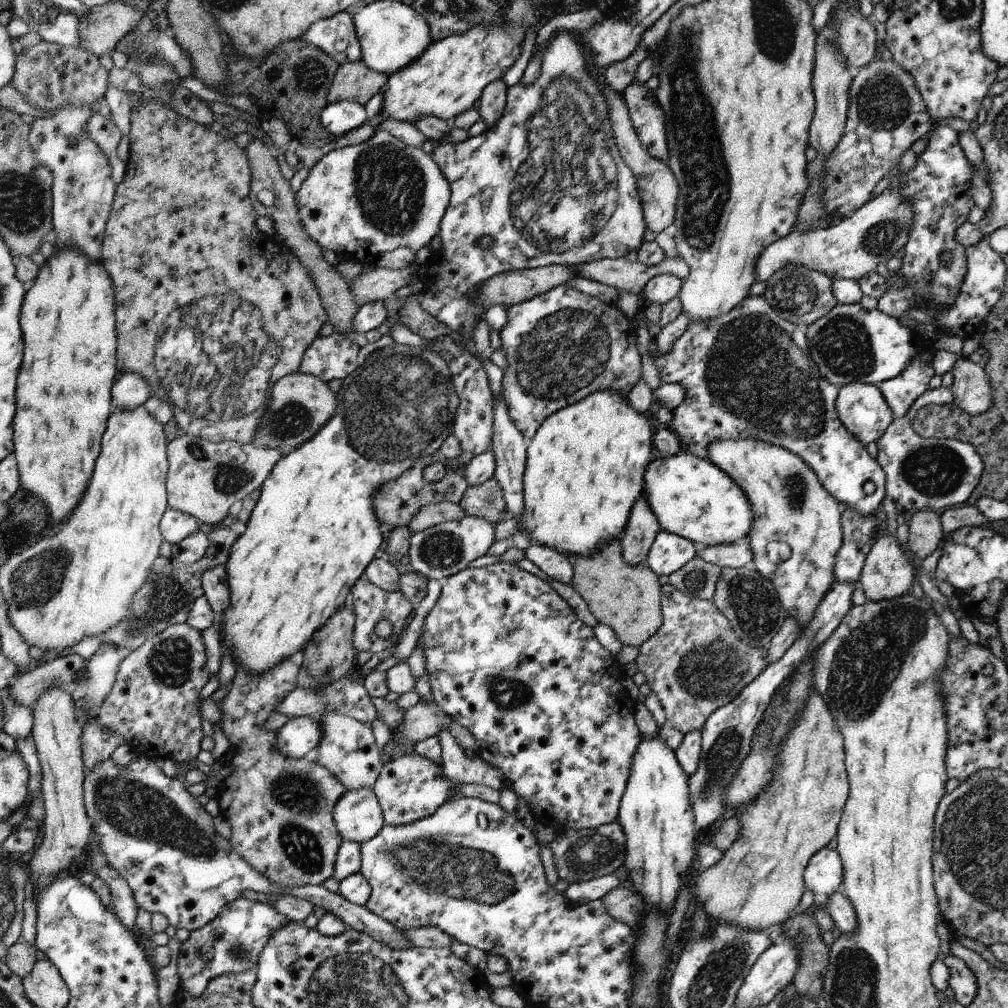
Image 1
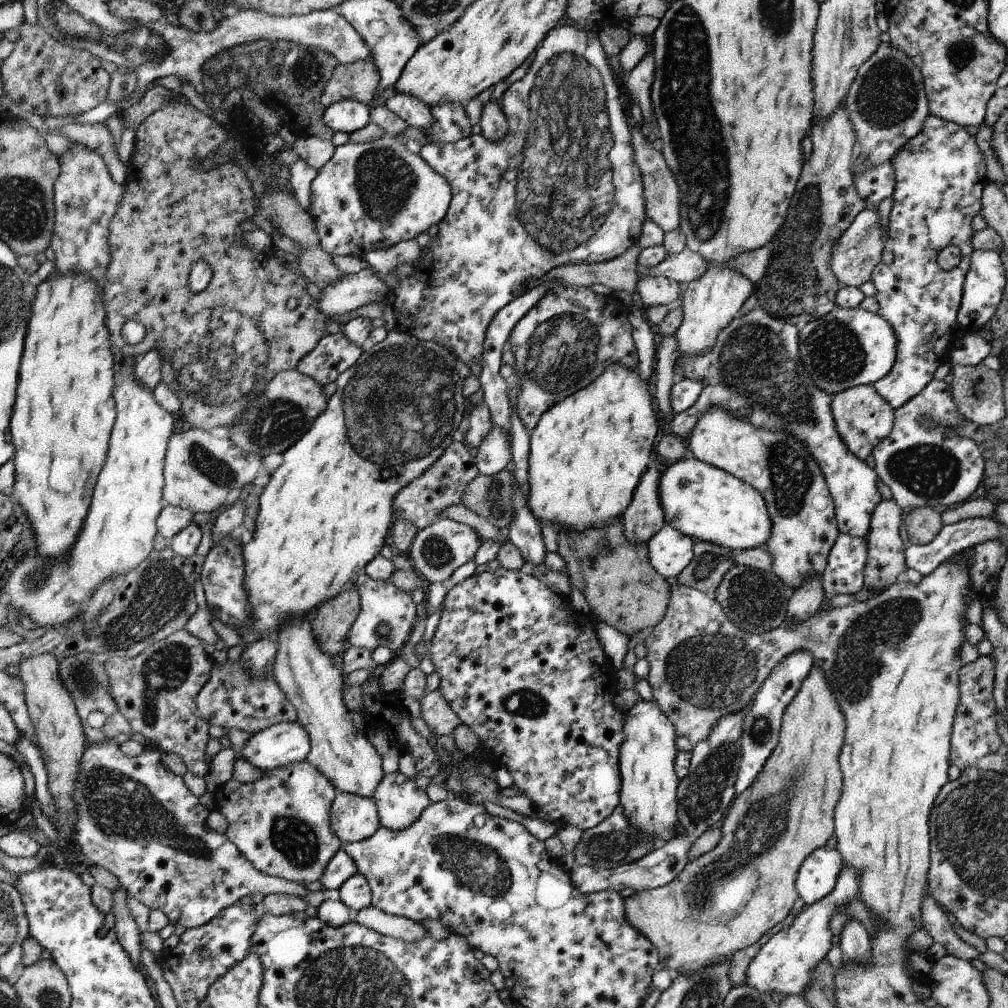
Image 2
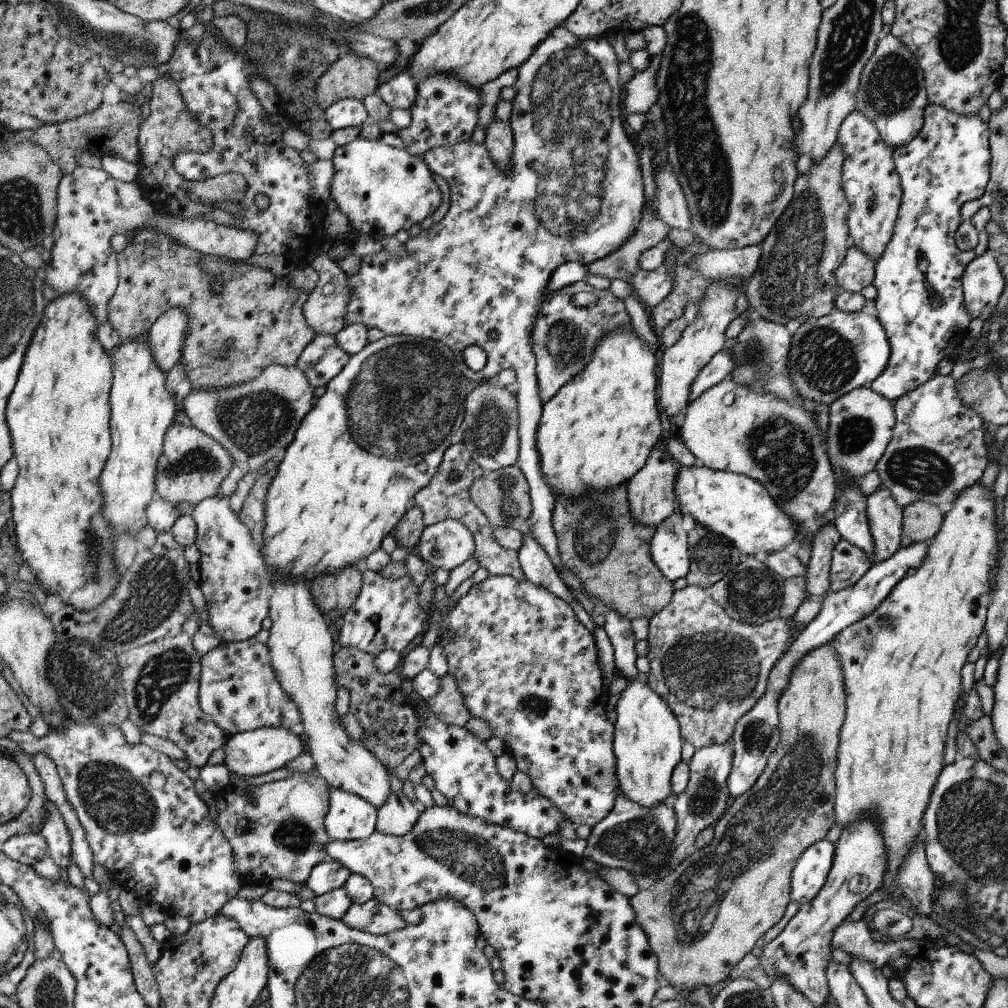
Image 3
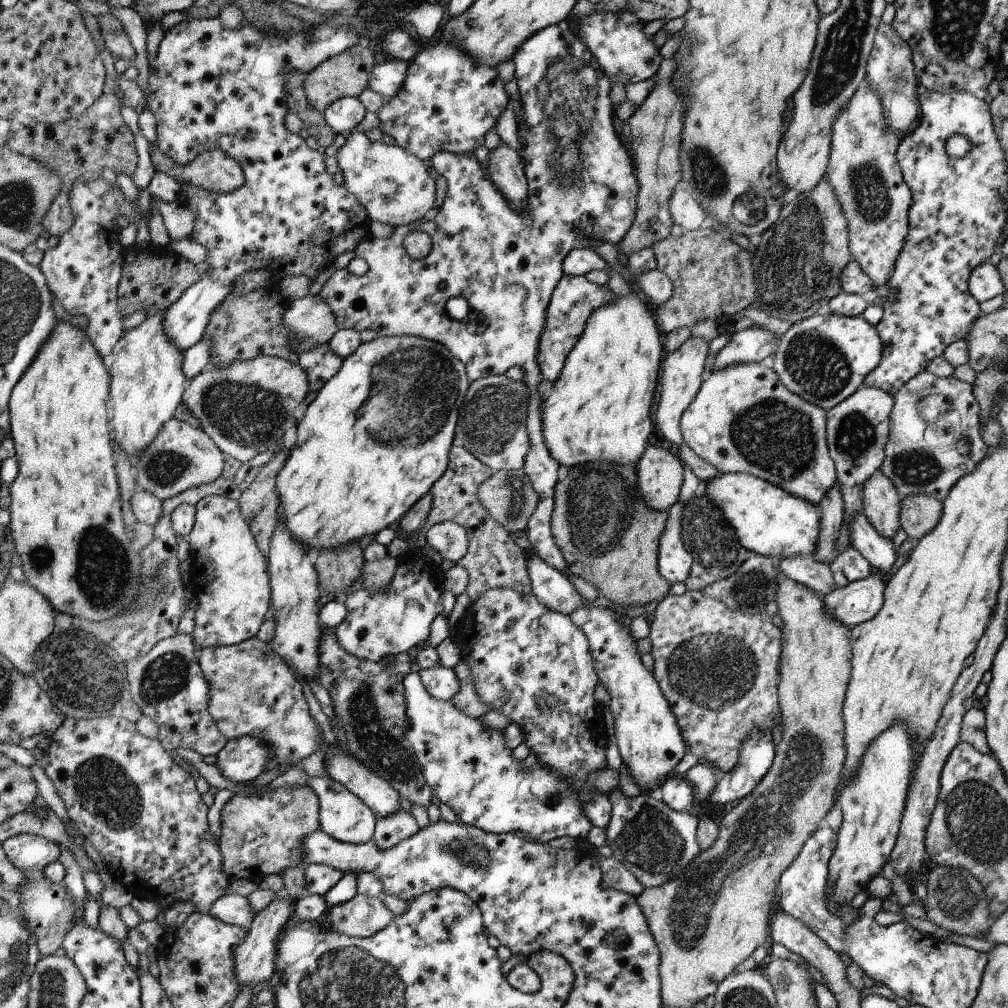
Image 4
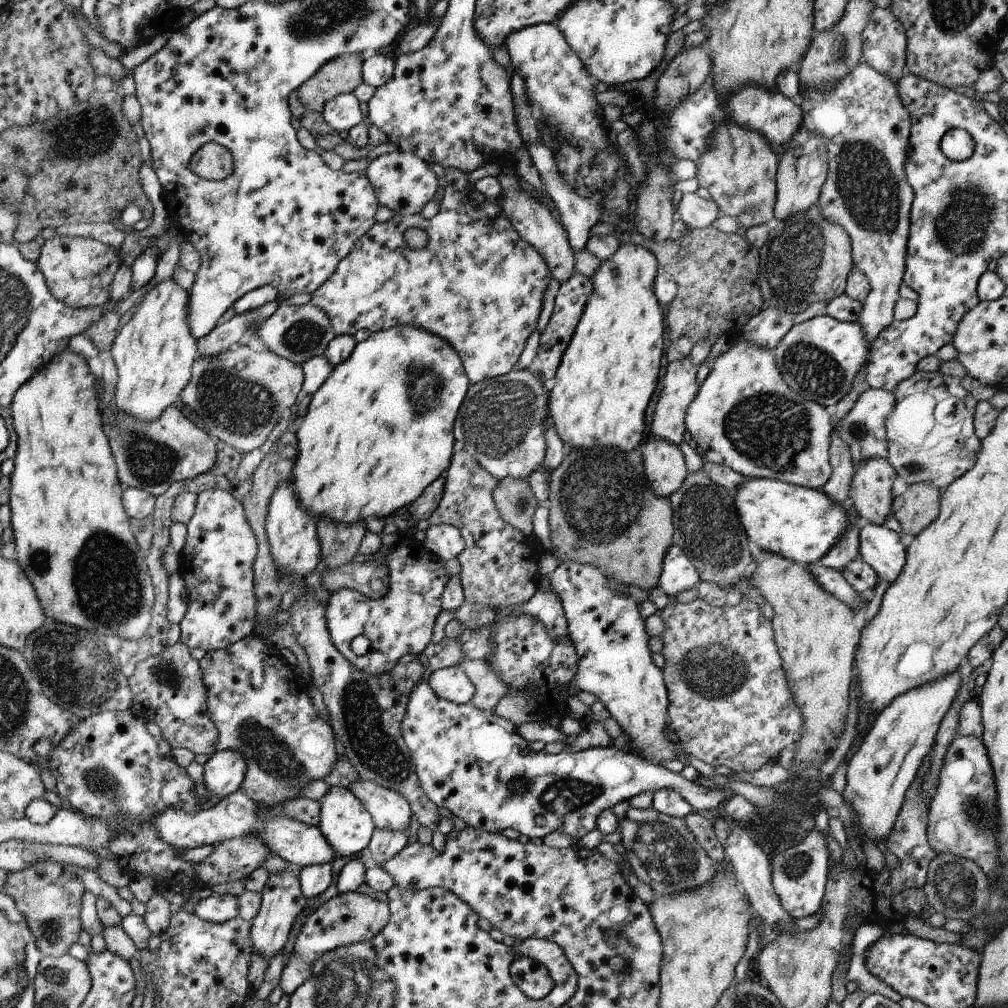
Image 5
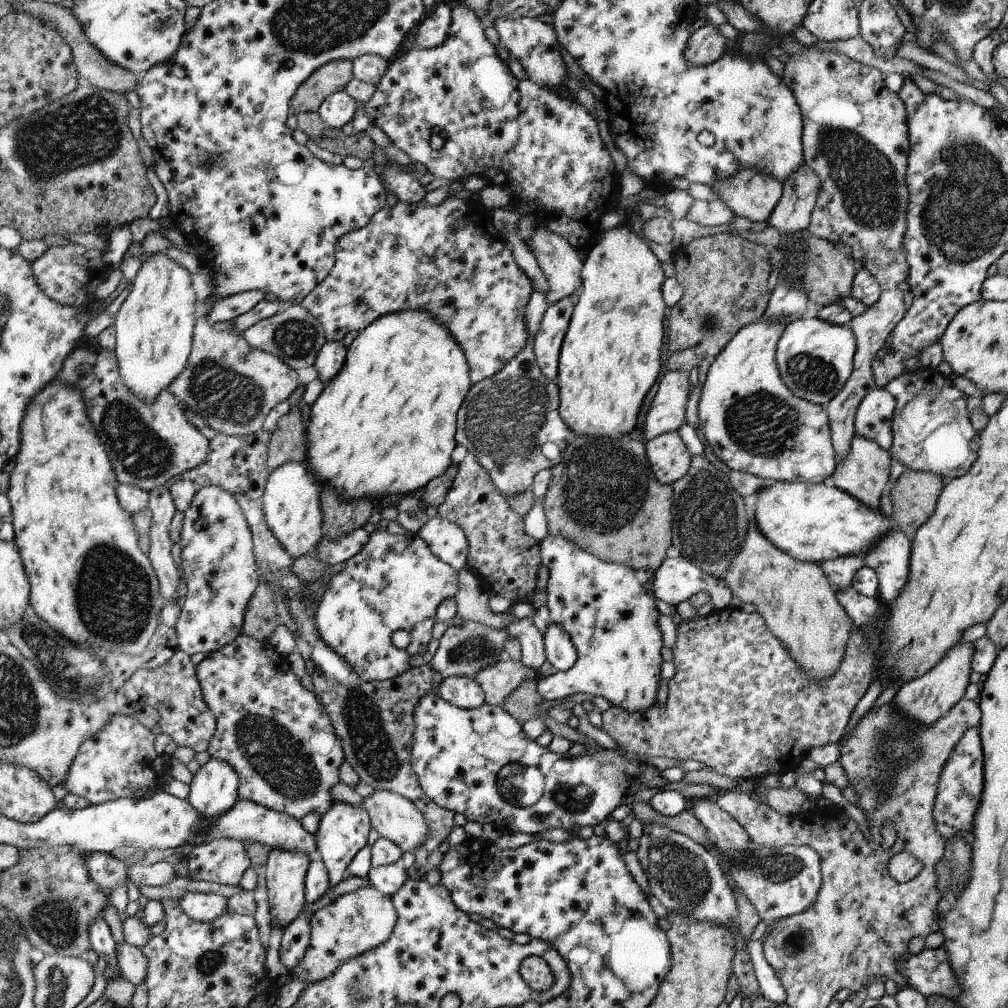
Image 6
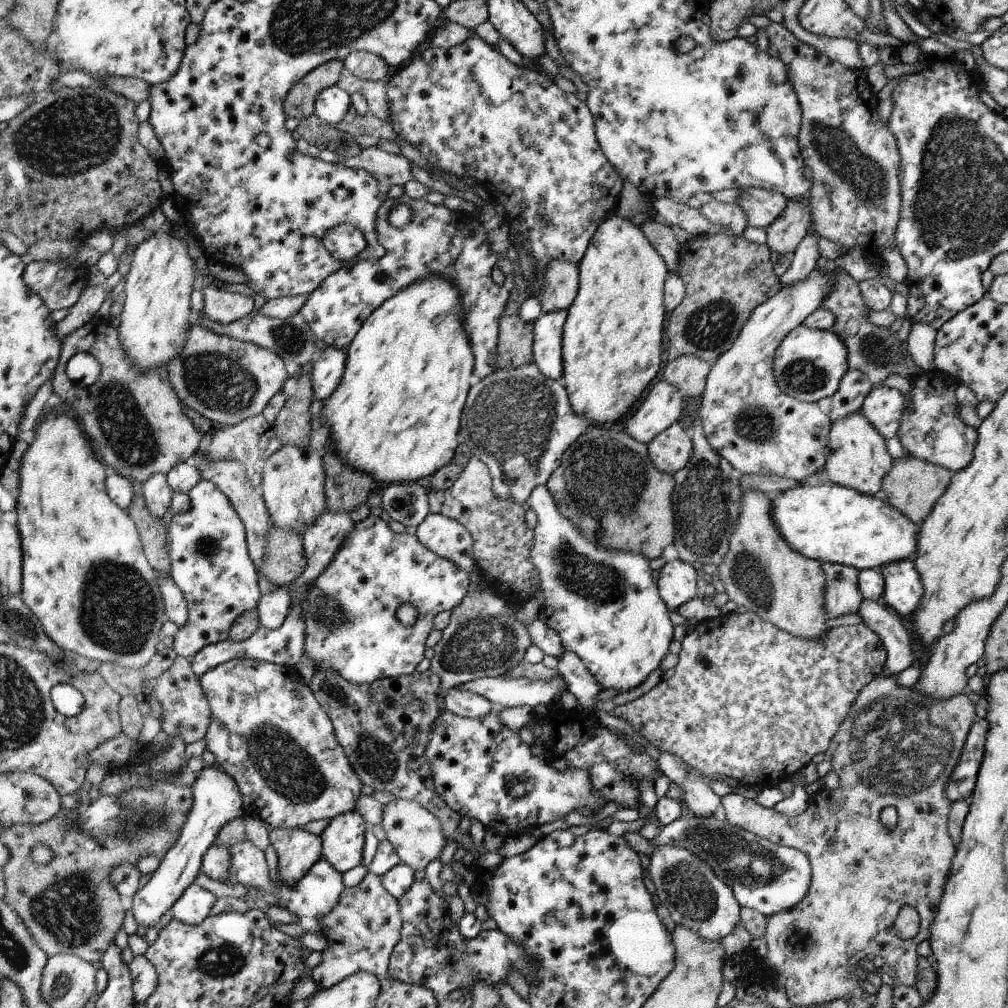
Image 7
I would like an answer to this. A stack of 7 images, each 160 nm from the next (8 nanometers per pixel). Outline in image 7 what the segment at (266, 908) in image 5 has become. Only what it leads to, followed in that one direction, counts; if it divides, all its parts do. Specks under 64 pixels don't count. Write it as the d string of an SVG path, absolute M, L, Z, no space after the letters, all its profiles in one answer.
M271 828L270 844L278 855L278 875L294 885L323 858L323 838L305 828Z

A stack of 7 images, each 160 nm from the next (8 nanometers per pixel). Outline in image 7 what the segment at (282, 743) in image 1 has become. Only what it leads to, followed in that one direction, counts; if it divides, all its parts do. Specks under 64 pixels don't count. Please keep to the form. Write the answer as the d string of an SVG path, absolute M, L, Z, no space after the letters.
M204 768L197 774L192 785L194 790L194 806L187 816L187 822L179 836L175 846L164 856L158 869L150 876L150 880L144 888L134 894L132 908L134 919L138 925L144 928L154 927L159 929L161 917L170 910L172 906L184 894L188 886L192 886L198 874L201 873L202 858L213 846L220 828L228 824L234 818L244 817L242 796L239 786L234 782L232 776L219 768Z

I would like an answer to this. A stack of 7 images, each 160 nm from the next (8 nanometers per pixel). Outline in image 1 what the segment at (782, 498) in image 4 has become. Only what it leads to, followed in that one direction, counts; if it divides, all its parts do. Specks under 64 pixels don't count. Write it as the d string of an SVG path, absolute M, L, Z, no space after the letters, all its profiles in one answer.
M685 450L650 464L643 495L648 498L661 530L707 547L734 544L755 527L755 508L744 490L718 465Z

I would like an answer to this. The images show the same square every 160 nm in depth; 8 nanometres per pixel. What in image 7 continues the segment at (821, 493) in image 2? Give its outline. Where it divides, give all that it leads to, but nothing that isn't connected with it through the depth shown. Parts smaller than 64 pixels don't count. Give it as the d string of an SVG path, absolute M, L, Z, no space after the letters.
M816 268L806 280L798 280L790 286L782 285L779 292L755 309L734 346L724 352L711 367L699 408L700 422L712 448L742 474L775 475L804 481L821 472L824 464L827 464L826 454L830 453L830 418L816 403L796 400L779 388L775 378L774 357L787 336L823 306L838 279L835 270L822 273Z

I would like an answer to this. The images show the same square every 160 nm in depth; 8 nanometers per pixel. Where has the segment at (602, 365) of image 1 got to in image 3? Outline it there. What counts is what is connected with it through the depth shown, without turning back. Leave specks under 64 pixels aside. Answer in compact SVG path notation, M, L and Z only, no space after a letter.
M584 280L548 294L532 332L533 350L538 358L539 395L543 404L587 367L599 342L619 327L620 330L630 330L631 316L625 302L608 289L596 289Z

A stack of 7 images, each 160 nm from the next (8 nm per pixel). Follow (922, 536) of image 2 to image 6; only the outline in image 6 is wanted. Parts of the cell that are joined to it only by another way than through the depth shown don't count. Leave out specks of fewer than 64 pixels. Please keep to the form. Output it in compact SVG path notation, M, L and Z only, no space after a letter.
M905 469L890 492L891 518L896 529L902 533L916 533L923 527L924 522L934 514L944 486L942 476L938 474Z

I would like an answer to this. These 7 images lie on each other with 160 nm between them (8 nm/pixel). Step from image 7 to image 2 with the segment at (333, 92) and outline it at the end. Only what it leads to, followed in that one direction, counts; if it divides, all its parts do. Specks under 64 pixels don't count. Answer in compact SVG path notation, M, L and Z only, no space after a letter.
M342 99L327 107L323 112L324 122L333 132L350 134L359 131L368 124L368 106L360 101Z

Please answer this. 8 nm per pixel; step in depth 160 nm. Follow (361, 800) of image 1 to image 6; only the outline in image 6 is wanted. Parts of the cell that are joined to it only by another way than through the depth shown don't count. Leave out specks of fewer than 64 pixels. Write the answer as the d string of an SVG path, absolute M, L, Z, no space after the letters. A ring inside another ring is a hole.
M336 801L334 807L326 812L319 824L319 831L315 835L317 846L317 858L326 866L331 878L331 888L345 880L348 876L347 869L353 860L365 847L368 846L368 838L371 826L370 814L366 809L355 805ZM300 914L284 931L282 936L282 945L280 946L280 961L289 971L294 970L308 946L310 946L311 926L308 914Z

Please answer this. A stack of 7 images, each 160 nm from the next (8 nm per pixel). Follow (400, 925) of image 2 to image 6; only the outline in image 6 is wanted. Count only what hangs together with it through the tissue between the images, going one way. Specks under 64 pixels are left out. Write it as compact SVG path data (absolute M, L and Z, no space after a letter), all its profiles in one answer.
M371 883L354 892L338 896L334 902L320 908L311 916L310 946L302 962L290 971L290 978L305 983L327 980L342 962L384 944L392 936L397 920L391 898L379 892Z

